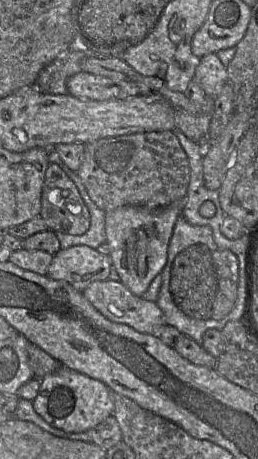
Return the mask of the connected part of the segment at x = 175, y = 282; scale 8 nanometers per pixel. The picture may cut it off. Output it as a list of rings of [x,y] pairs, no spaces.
[[[203,244],[189,247],[175,256],[170,271],[175,303],[186,315],[198,320],[224,319],[234,308],[238,298],[239,260],[228,249],[213,254]]]

